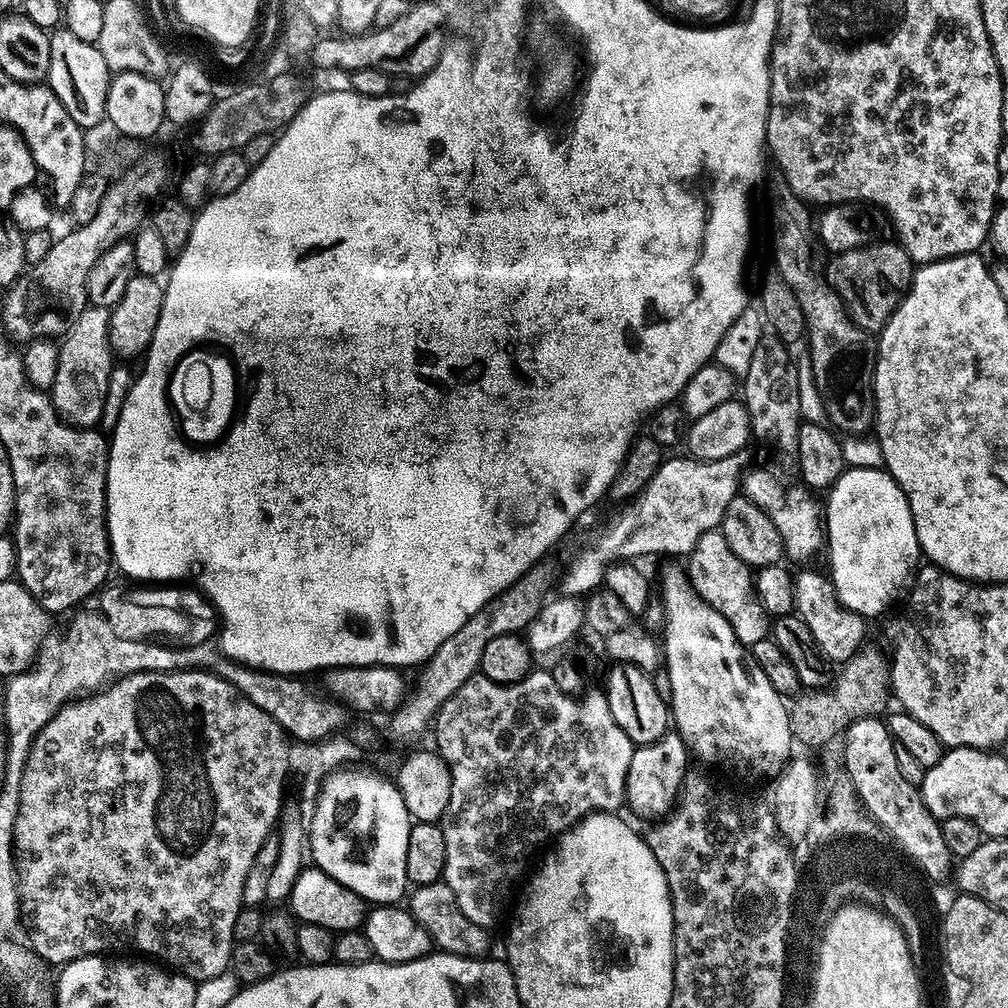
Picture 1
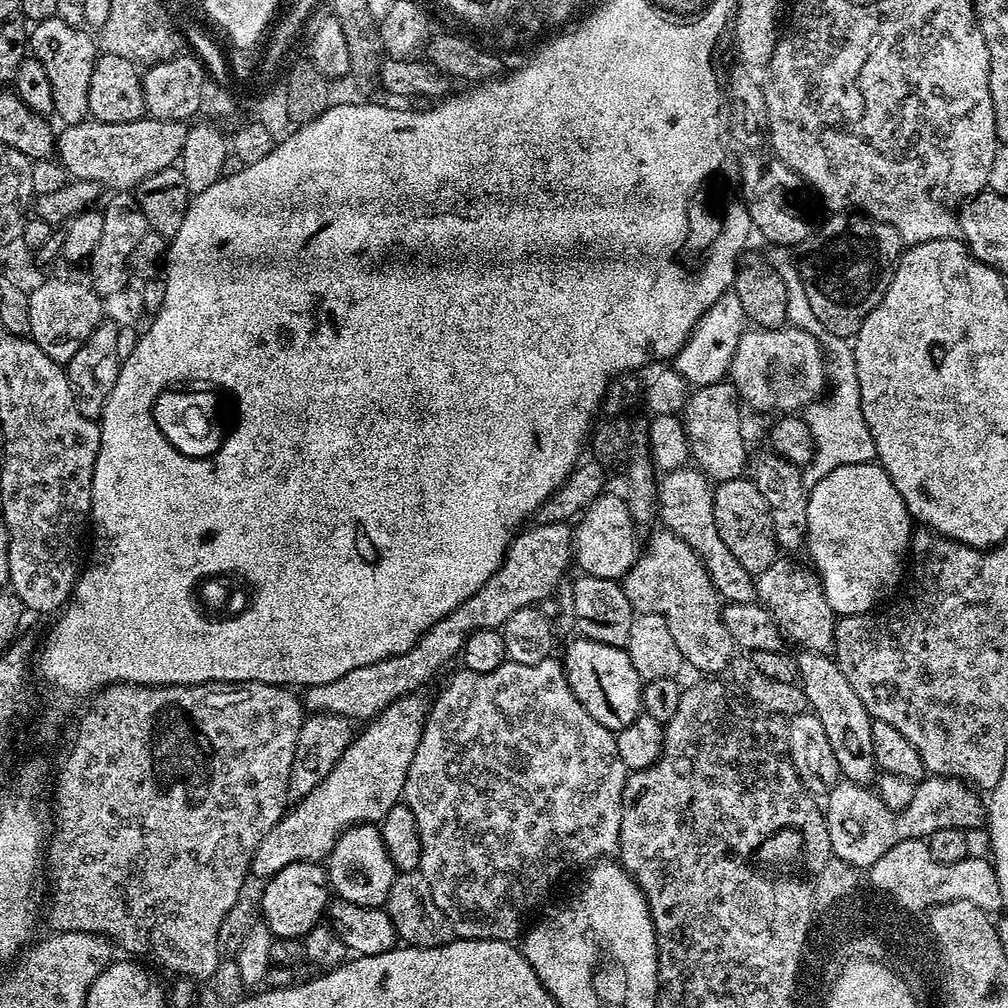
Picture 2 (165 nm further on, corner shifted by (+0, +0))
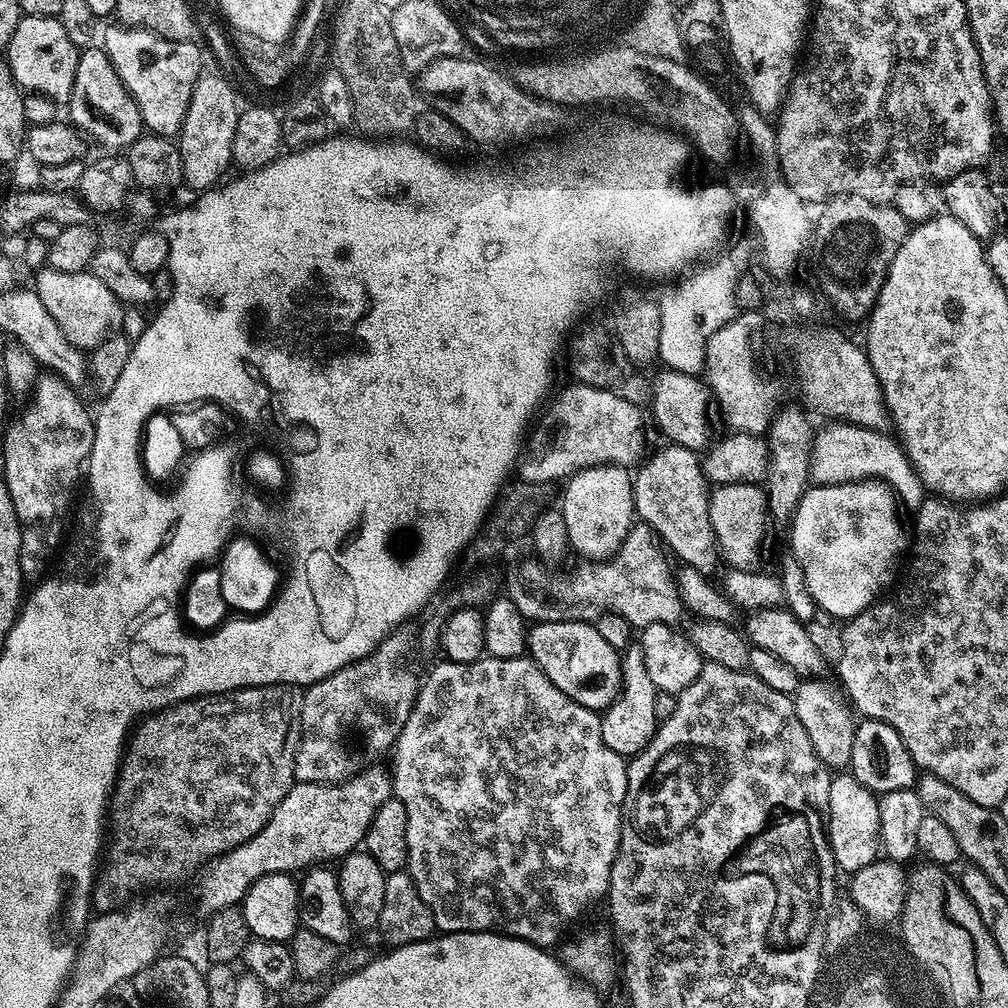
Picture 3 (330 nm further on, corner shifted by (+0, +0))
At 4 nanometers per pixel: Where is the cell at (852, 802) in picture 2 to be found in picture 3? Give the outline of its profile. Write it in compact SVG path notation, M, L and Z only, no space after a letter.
M850 774L833 775L830 798L826 805L826 835L841 873L851 874L870 866L878 858L880 843L880 802L868 789Z

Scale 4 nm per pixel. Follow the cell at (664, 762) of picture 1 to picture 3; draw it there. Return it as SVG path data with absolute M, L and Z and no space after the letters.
M639 646L629 647L620 662L620 692L602 712L602 742L606 742L610 750L625 758L639 754L652 741L658 727L656 699L658 693L654 682L650 682L650 673L646 670L646 658L642 649Z

